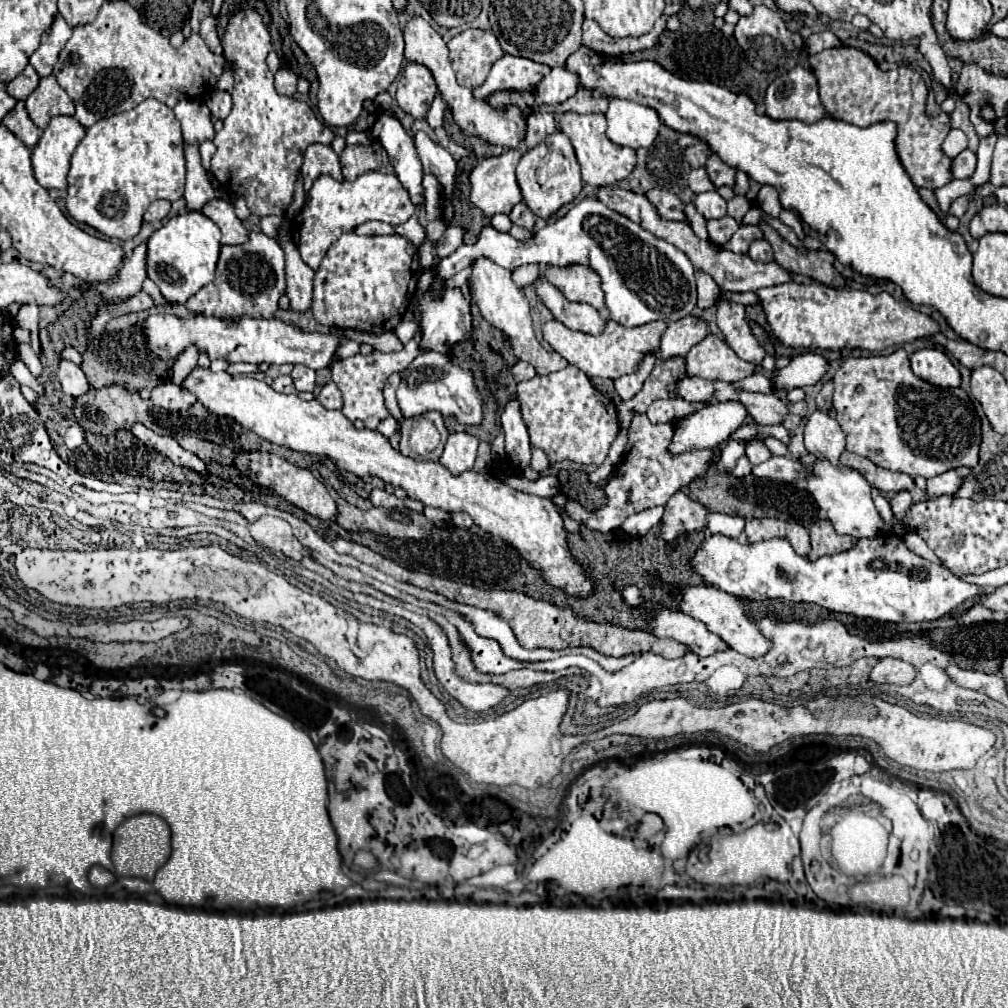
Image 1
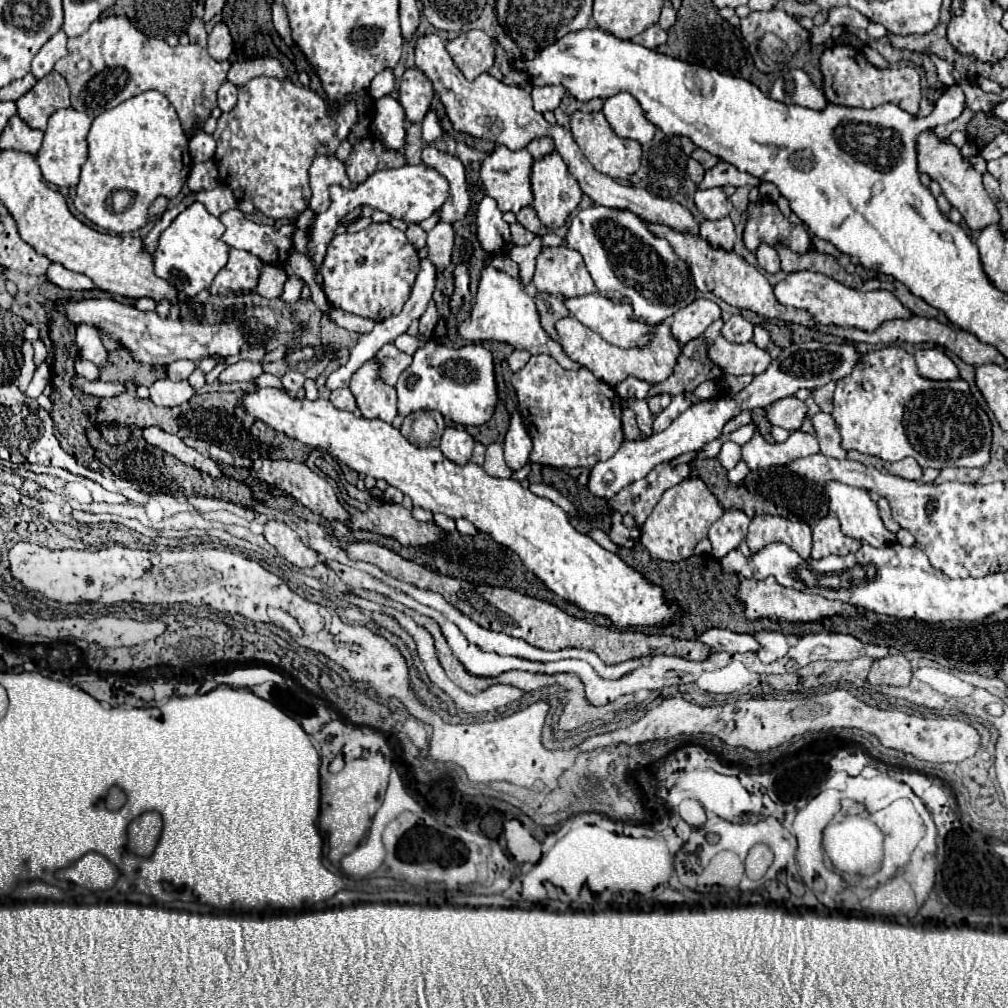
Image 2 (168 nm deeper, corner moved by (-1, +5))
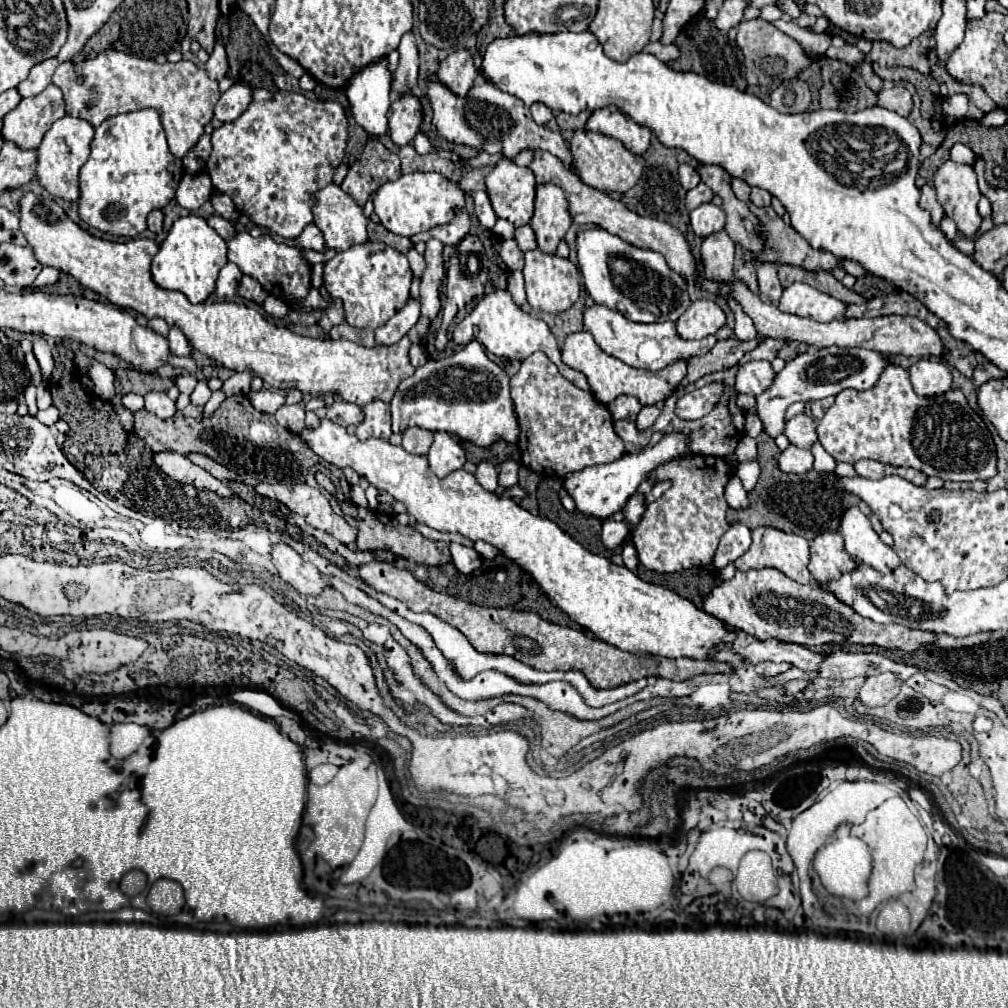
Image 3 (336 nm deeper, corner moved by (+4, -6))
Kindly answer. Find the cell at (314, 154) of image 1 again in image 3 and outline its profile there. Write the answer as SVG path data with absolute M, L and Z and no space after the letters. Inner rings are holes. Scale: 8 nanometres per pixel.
M330 183L316 193L316 199L318 203L314 207L314 225L322 231L326 249L346 251L352 245L368 241L362 207L348 193Z

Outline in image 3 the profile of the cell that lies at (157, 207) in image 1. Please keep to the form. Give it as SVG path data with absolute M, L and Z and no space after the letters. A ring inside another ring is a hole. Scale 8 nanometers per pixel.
M156 209L156 211L152 211L150 215L148 215L148 229L152 231L152 233L160 233L162 231L162 223L164 223L164 215L162 215L162 211L160 209Z

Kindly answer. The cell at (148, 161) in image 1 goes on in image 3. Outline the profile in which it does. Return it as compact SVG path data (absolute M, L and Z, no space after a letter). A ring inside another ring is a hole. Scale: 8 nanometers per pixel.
M140 109L110 117L96 129L90 159L80 169L80 217L104 233L118 237L136 237L146 229L148 213L166 207L174 199L182 171L184 169L180 159L176 159L168 149L160 115L154 109Z

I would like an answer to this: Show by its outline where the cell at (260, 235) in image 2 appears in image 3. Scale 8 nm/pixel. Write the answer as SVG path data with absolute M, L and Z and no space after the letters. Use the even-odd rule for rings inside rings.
M248 231L236 233L234 239L228 241L228 259L234 261L244 275L254 277L270 295L286 301L292 309L298 309L300 299L304 299L310 291L312 267L302 257L302 251L298 247L278 243L270 235L260 235L254 239Z

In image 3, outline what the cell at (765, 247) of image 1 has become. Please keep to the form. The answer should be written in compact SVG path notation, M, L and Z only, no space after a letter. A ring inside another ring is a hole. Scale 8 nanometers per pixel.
M760 263L758 265L758 285L760 285L760 293L766 295L774 305L778 305L780 297L782 297L782 285L778 281L778 263Z

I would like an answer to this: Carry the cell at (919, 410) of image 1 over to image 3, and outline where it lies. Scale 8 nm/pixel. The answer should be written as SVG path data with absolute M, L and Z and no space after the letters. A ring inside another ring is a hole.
M888 365L884 369L884 373L880 375L878 383L868 389L868 391L854 391L854 389L846 389L842 393L836 395L836 403L826 411L826 415L818 421L818 439L822 443L822 447L836 459L836 461L844 461L844 463L850 463L854 465L856 461L860 459L876 459L876 461L882 461L882 463L888 463L888 465L896 465L896 467L912 467L912 469L918 469L922 473L926 473L928 477L940 477L944 481L976 481L976 479L992 479L996 475L996 447L994 447L994 441L992 441L992 435L986 427L986 423L982 421L982 417L970 409L970 405L966 403L966 397L962 395L962 391L958 389L950 389L948 393L944 395L936 395L936 397L918 397L912 389L912 383L910 383L910 377L908 377L908 371L902 369L900 365Z

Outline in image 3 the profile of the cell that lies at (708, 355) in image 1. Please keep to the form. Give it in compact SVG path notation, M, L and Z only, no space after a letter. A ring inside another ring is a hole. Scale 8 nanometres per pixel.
M750 361L742 365L736 375L736 391L756 397L772 385L774 377L776 375L768 361Z

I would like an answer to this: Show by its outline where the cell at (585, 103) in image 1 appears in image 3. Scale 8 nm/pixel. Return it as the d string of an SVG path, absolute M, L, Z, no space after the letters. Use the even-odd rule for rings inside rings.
M582 111L578 115L568 115L568 113L556 113L556 121L560 125L560 129L582 129L584 123L588 121L590 111Z

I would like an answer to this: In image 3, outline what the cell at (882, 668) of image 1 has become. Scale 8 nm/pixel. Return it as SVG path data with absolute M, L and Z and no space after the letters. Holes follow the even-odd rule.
M880 673L866 679L862 685L858 699L866 707L882 707L890 699L894 699L900 691L900 681L894 673Z

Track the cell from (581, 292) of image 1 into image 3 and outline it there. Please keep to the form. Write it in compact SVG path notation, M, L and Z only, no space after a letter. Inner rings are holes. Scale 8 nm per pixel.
M540 249L526 251L526 263L524 263L522 273L524 273L524 281L526 281L528 303L534 311L562 313L562 311L570 309L580 295L580 273L578 273L576 265L558 255L546 255Z

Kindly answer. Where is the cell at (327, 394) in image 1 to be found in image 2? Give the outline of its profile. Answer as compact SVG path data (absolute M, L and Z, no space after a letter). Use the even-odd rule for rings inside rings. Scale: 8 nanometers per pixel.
M339 388L339 390L333 390L329 400L339 408L339 410L349 410L349 412L355 412L357 406L355 406L355 398L351 394L349 388Z

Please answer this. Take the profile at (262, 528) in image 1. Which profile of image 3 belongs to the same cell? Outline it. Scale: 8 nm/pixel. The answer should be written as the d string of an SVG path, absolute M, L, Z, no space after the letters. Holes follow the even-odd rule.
M278 543L274 547L272 559L280 577L306 597L316 597L328 585L322 573L312 563L306 563L292 547L284 543Z

